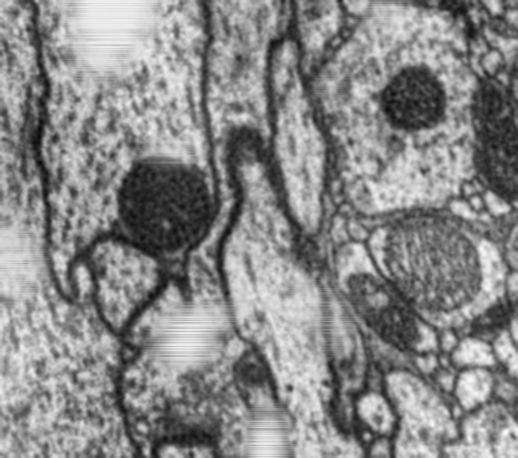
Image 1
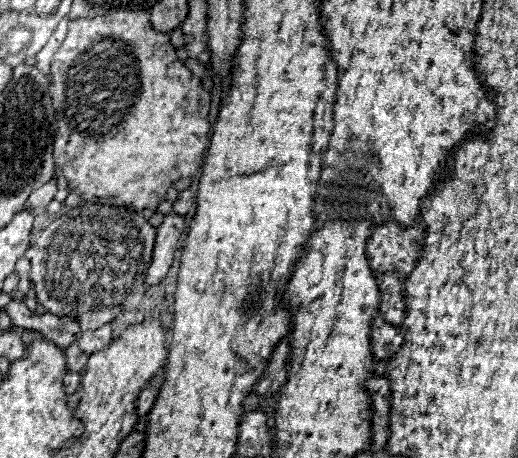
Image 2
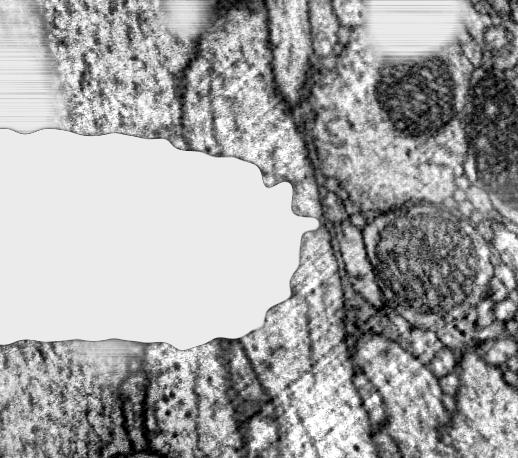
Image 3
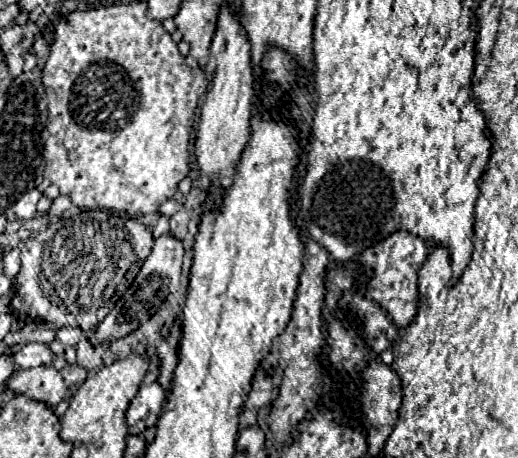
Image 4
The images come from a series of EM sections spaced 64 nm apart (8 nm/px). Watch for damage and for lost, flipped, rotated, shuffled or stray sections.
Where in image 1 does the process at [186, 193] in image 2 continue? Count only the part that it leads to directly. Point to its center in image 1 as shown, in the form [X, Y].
[338, 231]

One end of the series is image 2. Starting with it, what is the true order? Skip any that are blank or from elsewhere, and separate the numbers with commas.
2, 3, 4, 1

